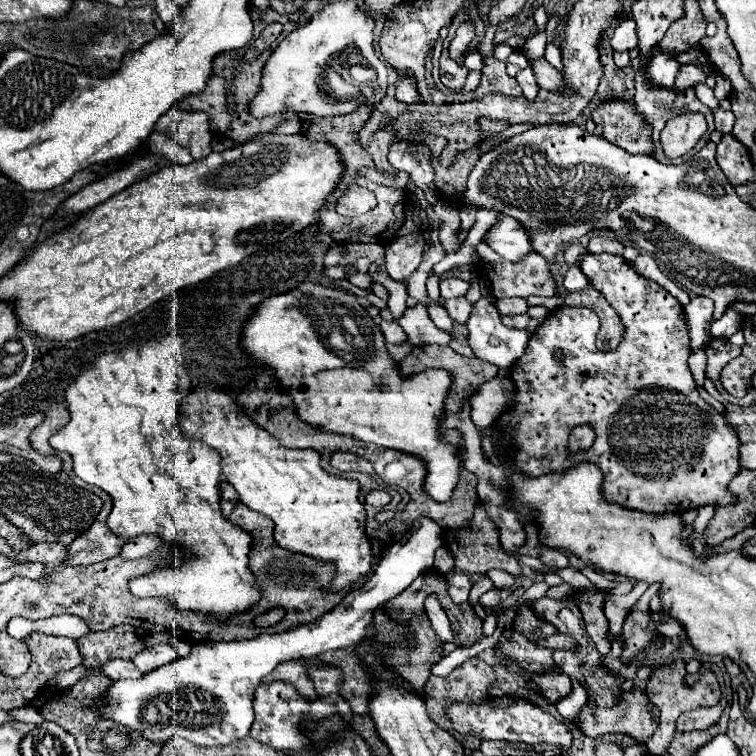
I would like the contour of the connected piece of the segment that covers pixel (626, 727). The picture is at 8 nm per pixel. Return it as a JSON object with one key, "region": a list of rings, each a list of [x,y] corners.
{"region":[[[632,689],[628,693],[624,693],[618,701],[618,705],[614,707],[608,707],[608,709],[602,709],[602,707],[592,707],[592,705],[584,705],[578,713],[578,719],[576,719],[576,725],[580,729],[582,735],[586,737],[600,737],[604,733],[626,733],[626,735],[632,735],[636,737],[640,743],[646,741],[648,737],[652,737],[656,725],[658,725],[658,717],[654,719],[654,705],[650,703],[650,699],[638,691],[638,689]]]}

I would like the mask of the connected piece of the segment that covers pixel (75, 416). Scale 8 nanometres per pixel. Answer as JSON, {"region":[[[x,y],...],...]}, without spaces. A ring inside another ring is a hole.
{"region":[[[170,333],[158,339],[118,347],[118,351],[114,345],[94,347],[94,361],[72,377],[64,391],[70,421],[50,437],[50,445],[54,451],[64,451],[72,457],[76,465],[74,471],[82,481],[104,489],[112,497],[114,507],[108,517],[108,527],[114,533],[126,539],[156,533],[162,543],[180,545],[180,551],[188,555],[188,561],[180,567],[158,569],[130,581],[130,591],[136,597],[168,597],[176,609],[194,609],[224,621],[228,615],[246,611],[250,605],[258,603],[260,591],[248,569],[250,533],[230,523],[220,513],[220,457],[210,445],[188,439],[180,429],[180,405],[192,389],[182,345],[182,335]]]}

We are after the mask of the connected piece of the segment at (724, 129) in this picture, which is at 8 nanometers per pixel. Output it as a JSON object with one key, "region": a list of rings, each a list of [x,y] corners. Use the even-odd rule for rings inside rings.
{"region":[[[712,109],[714,115],[714,123],[716,123],[716,131],[720,131],[722,135],[730,133],[734,127],[735,116],[732,111],[722,111],[722,109]]]}

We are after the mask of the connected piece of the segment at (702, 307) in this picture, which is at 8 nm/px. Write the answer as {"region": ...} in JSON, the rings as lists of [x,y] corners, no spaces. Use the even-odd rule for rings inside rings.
{"region":[[[692,297],[684,311],[686,311],[686,323],[689,328],[690,347],[704,348],[703,345],[711,339],[707,335],[707,325],[712,319],[714,303],[708,297]]]}

